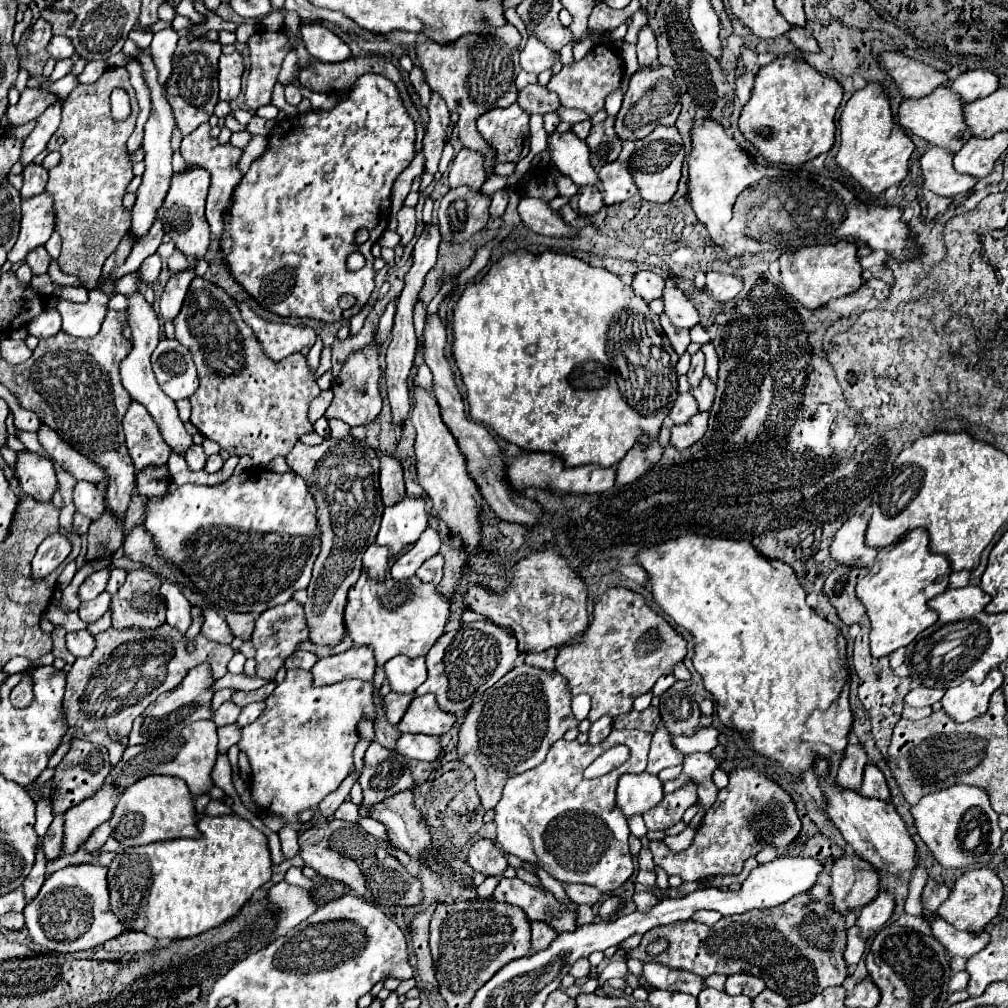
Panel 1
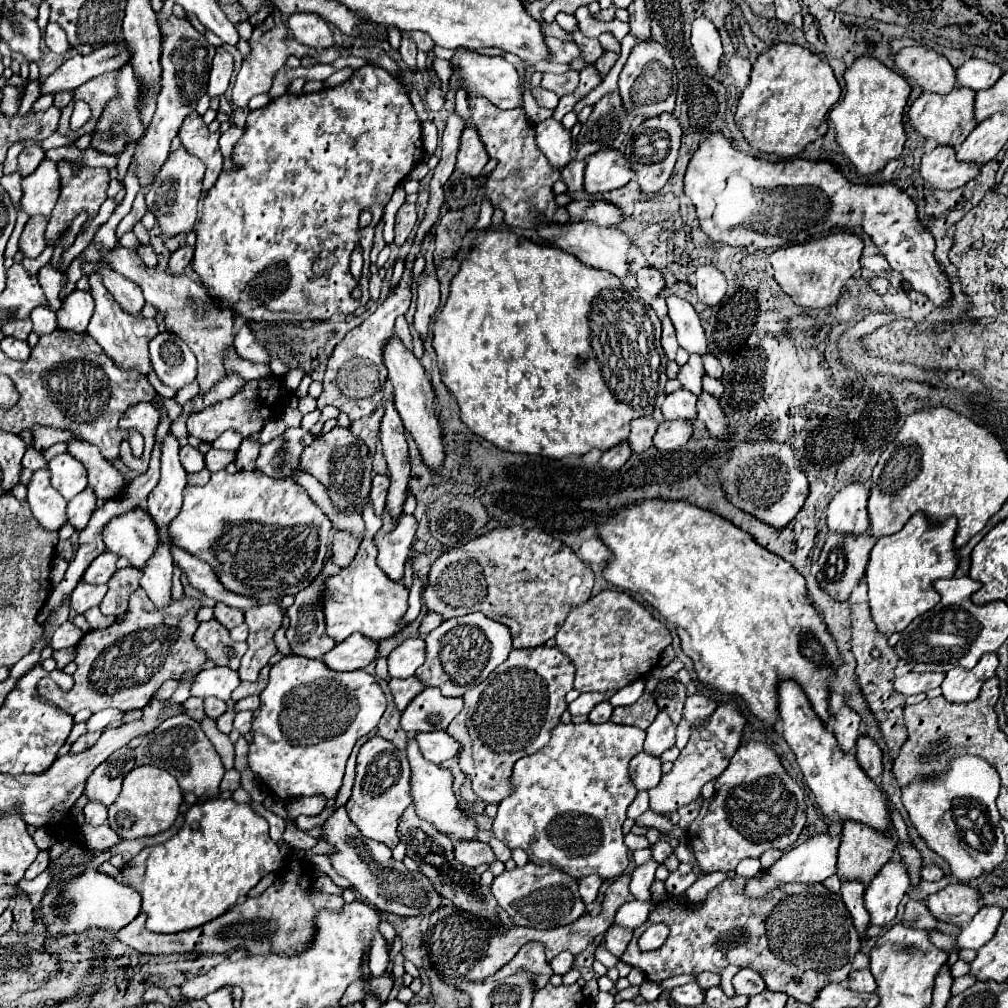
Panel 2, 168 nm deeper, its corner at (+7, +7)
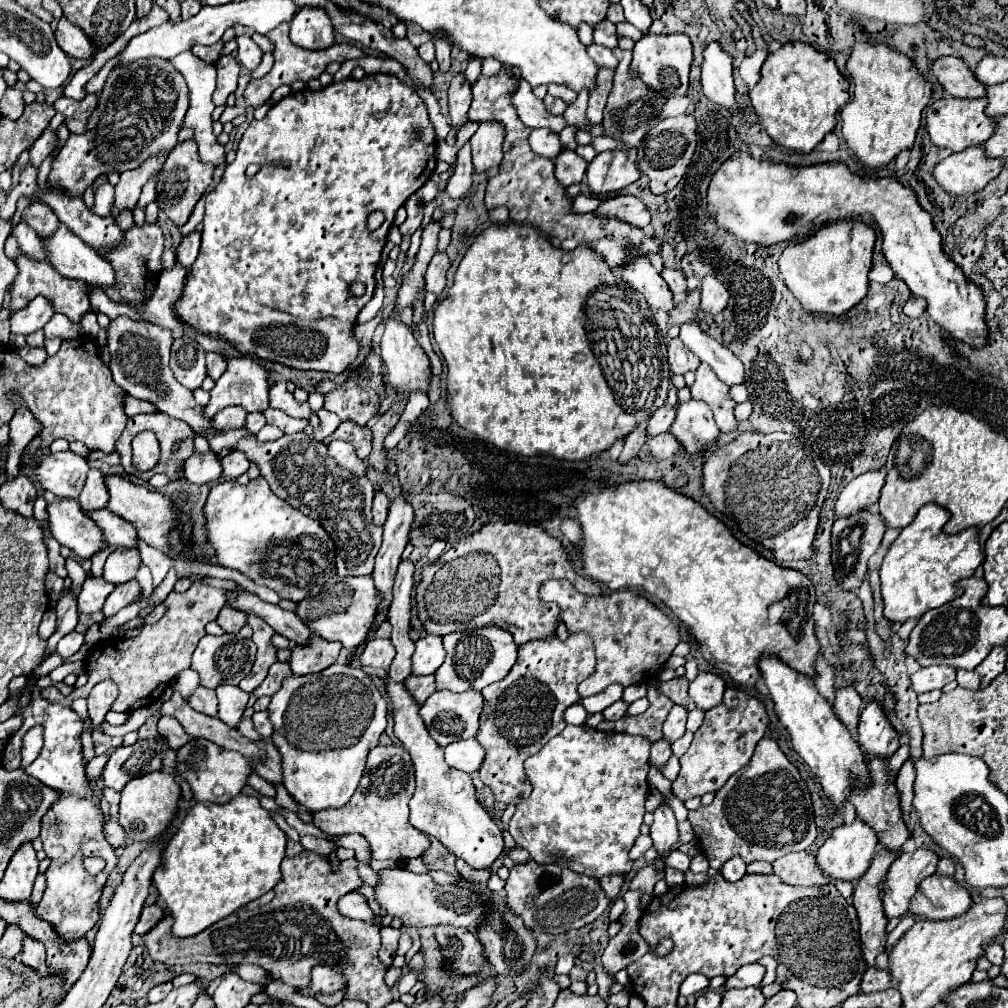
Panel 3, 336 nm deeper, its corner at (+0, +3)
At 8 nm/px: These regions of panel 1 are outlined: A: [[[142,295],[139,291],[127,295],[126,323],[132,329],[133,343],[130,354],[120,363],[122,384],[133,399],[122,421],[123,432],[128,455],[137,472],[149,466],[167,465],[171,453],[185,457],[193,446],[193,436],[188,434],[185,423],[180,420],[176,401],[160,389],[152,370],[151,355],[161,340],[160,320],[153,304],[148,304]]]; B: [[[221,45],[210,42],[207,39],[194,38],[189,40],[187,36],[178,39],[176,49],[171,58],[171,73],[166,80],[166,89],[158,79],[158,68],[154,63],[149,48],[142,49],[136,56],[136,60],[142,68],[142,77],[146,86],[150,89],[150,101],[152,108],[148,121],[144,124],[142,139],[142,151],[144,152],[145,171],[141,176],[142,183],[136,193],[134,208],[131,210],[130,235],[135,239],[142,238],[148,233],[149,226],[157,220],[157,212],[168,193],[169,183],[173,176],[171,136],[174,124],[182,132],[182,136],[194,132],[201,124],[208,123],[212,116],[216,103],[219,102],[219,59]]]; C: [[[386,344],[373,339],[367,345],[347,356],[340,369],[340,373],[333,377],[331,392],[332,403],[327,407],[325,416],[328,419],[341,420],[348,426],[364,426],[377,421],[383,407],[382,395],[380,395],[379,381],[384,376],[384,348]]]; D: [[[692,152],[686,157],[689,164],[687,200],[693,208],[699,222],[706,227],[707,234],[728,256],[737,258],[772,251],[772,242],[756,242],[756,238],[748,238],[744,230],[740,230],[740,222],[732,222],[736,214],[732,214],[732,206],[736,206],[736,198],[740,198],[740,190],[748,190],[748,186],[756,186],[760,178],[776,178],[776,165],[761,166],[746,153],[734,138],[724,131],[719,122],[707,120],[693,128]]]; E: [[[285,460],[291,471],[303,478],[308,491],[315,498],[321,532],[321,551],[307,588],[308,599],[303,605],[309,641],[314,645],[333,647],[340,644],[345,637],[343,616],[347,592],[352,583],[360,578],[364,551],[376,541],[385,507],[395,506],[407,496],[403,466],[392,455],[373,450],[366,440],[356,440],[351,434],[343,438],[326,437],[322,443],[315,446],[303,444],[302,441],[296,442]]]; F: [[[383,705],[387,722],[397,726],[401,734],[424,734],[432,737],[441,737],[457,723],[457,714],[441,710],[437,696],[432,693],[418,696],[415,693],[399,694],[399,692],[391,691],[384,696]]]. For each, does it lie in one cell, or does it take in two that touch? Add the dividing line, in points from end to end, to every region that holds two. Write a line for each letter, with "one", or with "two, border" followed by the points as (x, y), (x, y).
A: two, border (133, 401), (138, 401), (147, 411), (157, 426), (163, 442), (171, 452)
B: two, border (166, 88), (166, 99), (173, 113), (175, 123)
C: one
D: one
E: two, border (378, 452), (378, 484), (381, 501), (385, 506)
F: two, border (416, 694), (405, 710), (397, 725)

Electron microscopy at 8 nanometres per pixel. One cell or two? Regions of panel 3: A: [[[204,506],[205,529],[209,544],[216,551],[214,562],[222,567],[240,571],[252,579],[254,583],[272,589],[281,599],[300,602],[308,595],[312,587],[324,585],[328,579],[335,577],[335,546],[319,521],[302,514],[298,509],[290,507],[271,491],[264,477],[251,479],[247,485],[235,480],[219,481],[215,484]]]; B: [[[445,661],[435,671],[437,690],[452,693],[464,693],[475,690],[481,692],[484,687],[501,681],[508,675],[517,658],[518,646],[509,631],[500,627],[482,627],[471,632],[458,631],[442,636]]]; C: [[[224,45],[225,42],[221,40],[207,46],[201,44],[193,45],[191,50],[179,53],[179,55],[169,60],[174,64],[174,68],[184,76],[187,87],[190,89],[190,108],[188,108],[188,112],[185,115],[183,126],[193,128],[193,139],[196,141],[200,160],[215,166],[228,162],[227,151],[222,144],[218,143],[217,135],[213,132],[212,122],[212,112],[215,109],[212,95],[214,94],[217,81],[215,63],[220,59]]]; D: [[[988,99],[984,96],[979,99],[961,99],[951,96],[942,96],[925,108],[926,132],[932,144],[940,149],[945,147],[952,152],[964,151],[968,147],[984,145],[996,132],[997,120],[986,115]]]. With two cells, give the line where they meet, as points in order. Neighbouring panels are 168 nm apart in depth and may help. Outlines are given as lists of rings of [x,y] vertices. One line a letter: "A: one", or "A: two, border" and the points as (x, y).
A: one
B: one
C: two, border (191, 50), (204, 61), (214, 64)
D: one

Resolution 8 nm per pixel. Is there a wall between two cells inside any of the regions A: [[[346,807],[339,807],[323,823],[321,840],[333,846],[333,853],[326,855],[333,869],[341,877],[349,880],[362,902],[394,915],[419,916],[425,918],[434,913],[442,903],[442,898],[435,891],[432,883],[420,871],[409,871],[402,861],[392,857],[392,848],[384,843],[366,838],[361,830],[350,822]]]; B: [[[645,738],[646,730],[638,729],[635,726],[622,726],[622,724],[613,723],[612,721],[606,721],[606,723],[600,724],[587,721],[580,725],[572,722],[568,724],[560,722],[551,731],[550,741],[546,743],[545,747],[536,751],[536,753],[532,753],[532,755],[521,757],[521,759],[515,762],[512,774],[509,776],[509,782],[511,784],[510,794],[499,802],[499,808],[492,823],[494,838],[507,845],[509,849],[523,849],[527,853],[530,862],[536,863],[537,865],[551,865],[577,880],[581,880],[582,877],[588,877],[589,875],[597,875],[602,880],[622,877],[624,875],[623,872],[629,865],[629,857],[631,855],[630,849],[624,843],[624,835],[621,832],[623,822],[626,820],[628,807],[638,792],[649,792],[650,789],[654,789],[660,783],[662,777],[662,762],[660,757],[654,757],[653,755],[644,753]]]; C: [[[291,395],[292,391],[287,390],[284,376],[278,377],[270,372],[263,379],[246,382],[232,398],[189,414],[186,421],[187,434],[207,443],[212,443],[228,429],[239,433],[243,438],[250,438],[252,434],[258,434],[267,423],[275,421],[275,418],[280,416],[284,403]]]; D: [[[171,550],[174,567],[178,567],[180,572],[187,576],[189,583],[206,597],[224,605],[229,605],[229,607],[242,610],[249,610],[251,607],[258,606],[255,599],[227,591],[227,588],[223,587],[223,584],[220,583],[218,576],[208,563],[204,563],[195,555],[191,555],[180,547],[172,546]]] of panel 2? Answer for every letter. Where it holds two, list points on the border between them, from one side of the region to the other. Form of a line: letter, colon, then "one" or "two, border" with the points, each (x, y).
A: one
B: two, border (643, 752), (639, 752), (627, 765), (628, 776), (637, 792)
C: one
D: one

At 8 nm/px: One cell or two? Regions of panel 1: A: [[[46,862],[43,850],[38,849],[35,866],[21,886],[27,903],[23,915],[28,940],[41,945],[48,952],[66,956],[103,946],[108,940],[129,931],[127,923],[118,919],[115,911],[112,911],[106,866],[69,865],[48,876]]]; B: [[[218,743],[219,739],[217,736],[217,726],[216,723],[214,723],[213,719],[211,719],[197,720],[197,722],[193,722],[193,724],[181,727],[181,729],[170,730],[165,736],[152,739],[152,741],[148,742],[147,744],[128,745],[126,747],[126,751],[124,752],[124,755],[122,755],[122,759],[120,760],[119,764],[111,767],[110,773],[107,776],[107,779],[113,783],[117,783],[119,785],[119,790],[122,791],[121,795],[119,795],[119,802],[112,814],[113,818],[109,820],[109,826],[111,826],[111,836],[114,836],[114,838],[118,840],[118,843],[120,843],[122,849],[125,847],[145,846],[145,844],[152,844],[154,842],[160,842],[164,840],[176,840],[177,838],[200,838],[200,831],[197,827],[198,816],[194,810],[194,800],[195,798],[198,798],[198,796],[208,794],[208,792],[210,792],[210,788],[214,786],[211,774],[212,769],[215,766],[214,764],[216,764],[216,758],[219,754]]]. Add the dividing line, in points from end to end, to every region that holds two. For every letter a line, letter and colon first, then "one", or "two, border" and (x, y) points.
A: two, border (48, 876), (37, 894), (27, 903)
B: two, border (122, 791), (128, 785), (146, 775), (166, 774), (179, 777), (195, 797)

